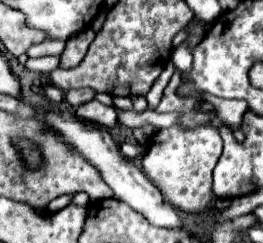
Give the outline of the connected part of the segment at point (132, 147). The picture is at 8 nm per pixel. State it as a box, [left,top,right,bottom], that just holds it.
[120,142,146,160]

